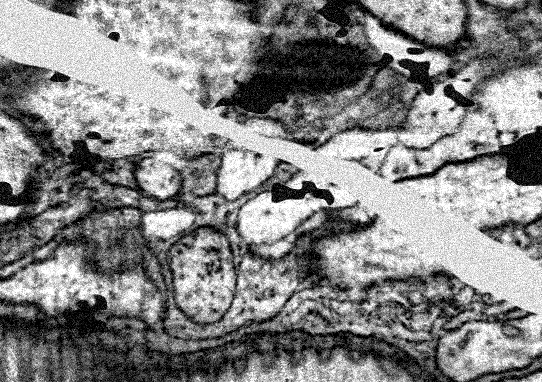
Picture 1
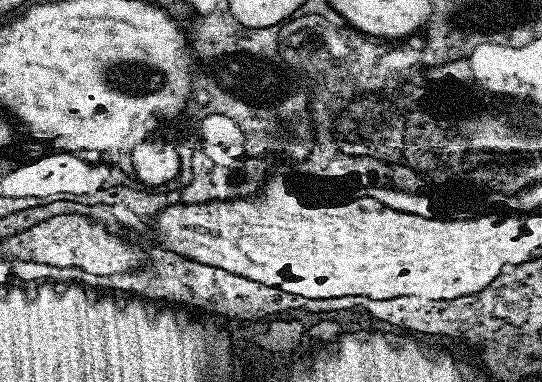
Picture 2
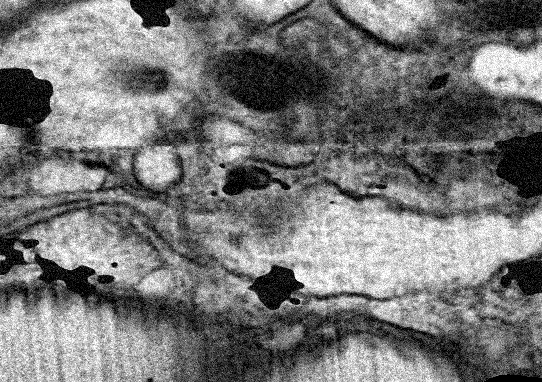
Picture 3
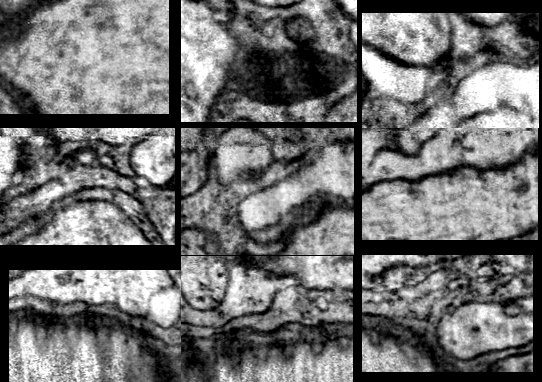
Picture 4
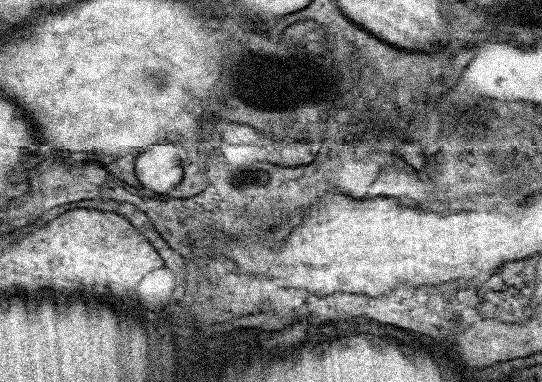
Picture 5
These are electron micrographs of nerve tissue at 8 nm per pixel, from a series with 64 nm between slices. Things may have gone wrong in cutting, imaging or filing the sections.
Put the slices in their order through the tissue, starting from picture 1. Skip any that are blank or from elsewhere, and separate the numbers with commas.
1, 4, 5, 3, 2

